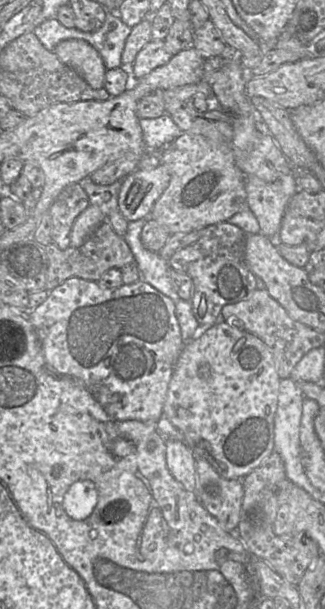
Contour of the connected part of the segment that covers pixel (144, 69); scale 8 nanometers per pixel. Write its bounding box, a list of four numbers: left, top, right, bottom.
[133,40,178,79]

